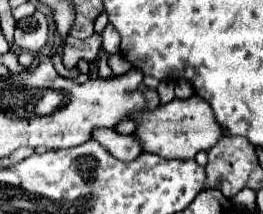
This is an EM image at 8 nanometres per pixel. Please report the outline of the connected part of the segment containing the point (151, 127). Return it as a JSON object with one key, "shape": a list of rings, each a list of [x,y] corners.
{"shape":[[[198,95],[190,99],[172,99],[166,105],[158,105],[154,111],[134,111],[128,119],[138,123],[132,137],[140,143],[142,151],[166,159],[194,159],[198,151],[210,149],[222,137],[222,129],[210,105]]]}

